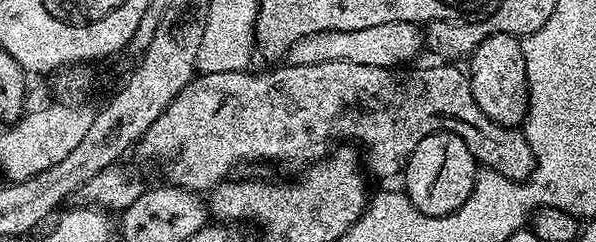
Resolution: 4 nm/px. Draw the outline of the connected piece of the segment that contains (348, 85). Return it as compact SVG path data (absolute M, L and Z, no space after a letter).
M325 60L315 64L287 63L285 65L286 68L278 68L282 66L271 67L274 68L271 72L254 72L255 70L244 72L203 72L195 75L190 84L184 86L184 90L180 90L180 94L176 94L176 98L167 106L164 114L160 114L160 118L156 118L156 122L152 122L152 126L148 126L148 130L136 145L136 152L139 152L146 160L155 160L156 163L163 164L166 167L167 178L165 179L171 185L178 188L187 188L191 192L202 194L227 179L233 173L230 171L241 160L275 160L278 164L302 164L301 166L306 166L320 160L325 155L324 143L330 140L338 140L334 142L355 142L357 145L360 145L364 149L365 167L368 169L368 172L368 167L370 167L372 175L394 176L397 172L399 175L405 169L412 150L416 150L416 146L420 146L420 142L424 142L424 138L428 138L434 132L447 132L448 134L456 134L460 138L464 138L464 146L468 146L468 150L472 150L472 158L477 160L483 169L489 170L494 174L499 172L504 178L503 181L521 182L528 180L534 172L534 155L532 154L532 146L528 146L526 141L525 131L518 128L505 128L496 122L492 122L492 118L488 118L488 114L484 114L484 110L480 110L480 106L476 106L476 98L472 98L472 86L470 85L469 75L463 69L461 72L460 69L453 68L450 64L453 63L438 62L435 68L407 67L405 70L395 70L392 68L381 68L380 66L364 66L360 62L348 62L347 60Z

